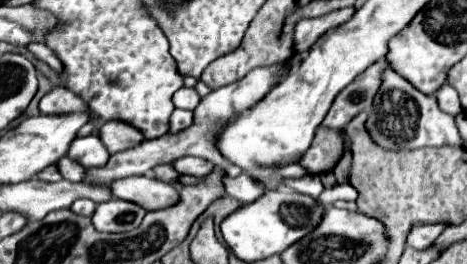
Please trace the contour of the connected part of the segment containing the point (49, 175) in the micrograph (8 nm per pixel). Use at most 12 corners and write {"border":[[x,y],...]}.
{"border":[[55,165],[45,167],[35,177],[47,183],[61,181]]}

